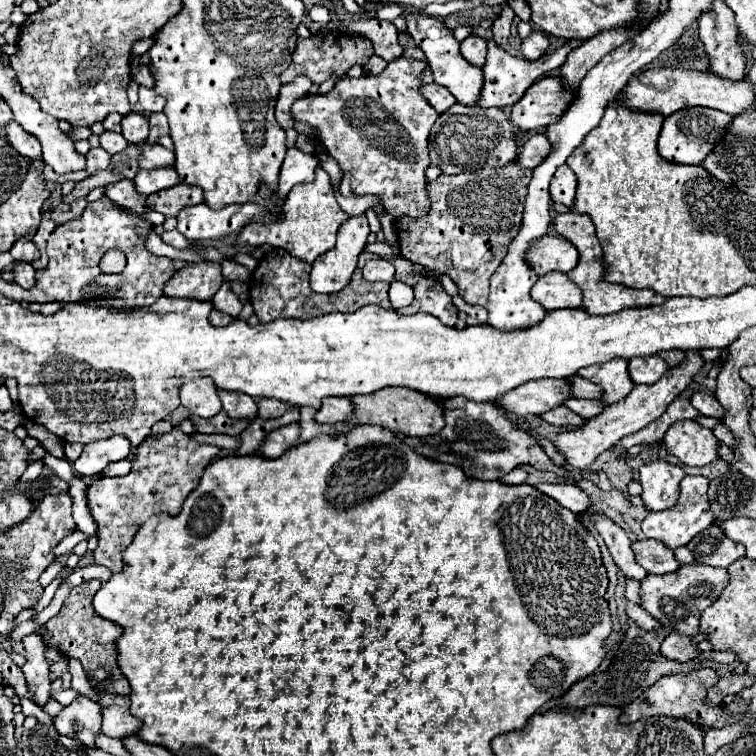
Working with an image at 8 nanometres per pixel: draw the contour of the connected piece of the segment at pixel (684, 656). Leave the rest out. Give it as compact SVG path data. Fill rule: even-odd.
M676 630L670 632L664 638L662 652L664 652L664 656L668 656L672 660L678 660L678 662L690 662L690 660L698 660L700 658L698 644L694 644L690 636L678 634Z

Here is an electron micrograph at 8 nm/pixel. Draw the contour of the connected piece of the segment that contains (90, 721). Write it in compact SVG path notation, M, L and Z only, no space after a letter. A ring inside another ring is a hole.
M78 696L54 718L54 728L58 732L78 738L88 748L94 748L94 738L100 732L100 726L102 726L100 704L86 696Z

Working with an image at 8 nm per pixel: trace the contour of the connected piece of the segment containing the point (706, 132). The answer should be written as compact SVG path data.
M684 108L664 118L664 126L658 138L658 152L664 160L676 164L700 164L708 152L722 140L732 116L712 108Z

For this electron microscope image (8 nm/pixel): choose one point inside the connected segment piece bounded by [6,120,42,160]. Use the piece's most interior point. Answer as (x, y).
(26, 144)

